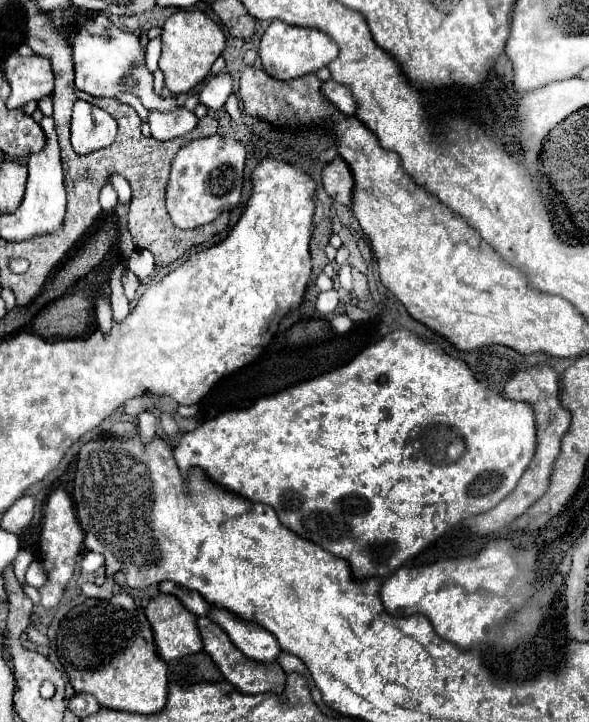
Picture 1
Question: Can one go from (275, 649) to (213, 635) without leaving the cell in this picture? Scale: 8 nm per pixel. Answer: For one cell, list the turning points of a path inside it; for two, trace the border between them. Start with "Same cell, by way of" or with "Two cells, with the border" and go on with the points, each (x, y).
Two cells, with the border (208, 616), (211, 617), (213, 622), (223, 627), (223, 630), (233, 641), (233, 644), (245, 656), (248, 656), (255, 662), (277, 663)

